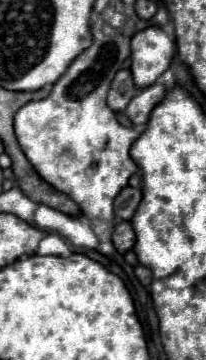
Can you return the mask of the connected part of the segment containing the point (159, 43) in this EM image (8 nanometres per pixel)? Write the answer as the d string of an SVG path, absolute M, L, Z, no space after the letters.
M147 27L131 39L131 73L137 87L153 85L171 65L175 55L173 39L161 27Z

